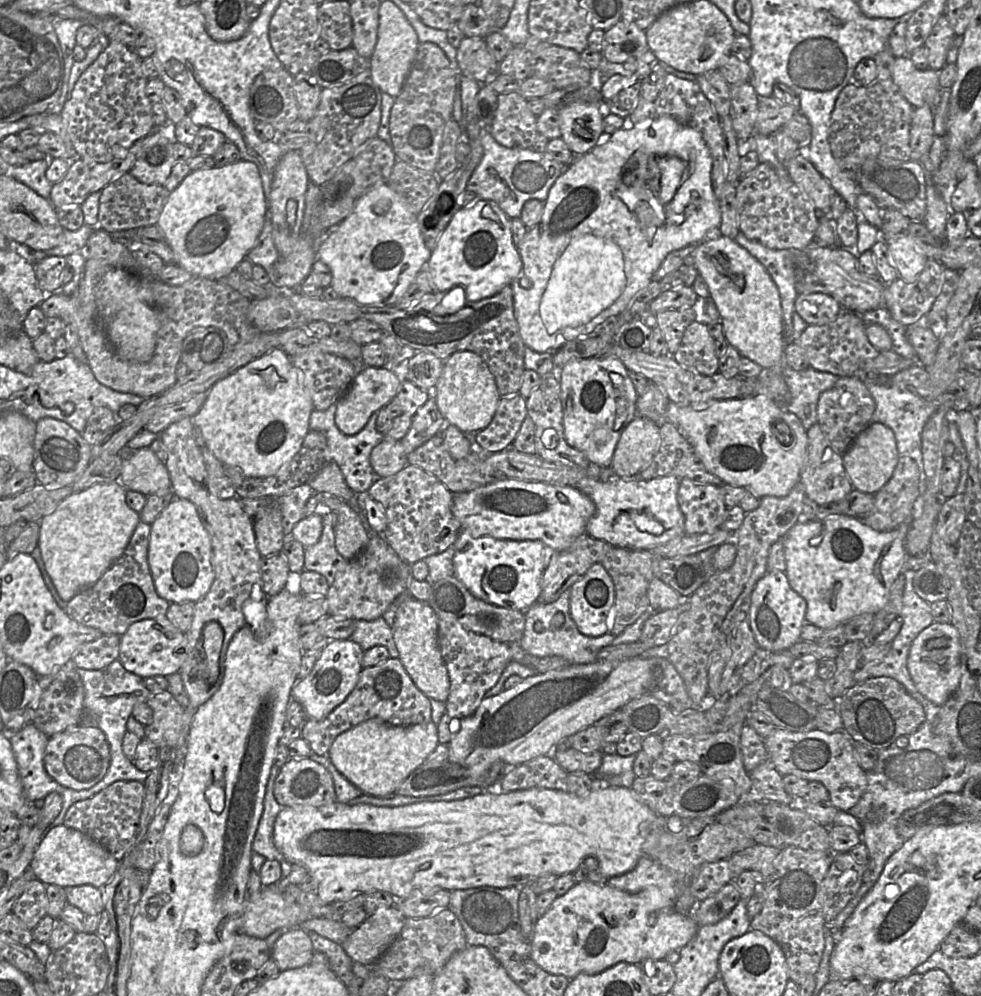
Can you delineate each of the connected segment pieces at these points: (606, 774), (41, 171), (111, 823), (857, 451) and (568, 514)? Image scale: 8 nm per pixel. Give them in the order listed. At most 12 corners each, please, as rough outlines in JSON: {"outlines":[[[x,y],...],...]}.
{"outlines":[[[603,754],[594,774],[604,785],[631,788],[635,755]],[[50,159],[5,166],[6,174],[49,200]],[[113,782],[62,824],[120,861],[133,844],[144,784]],[[873,422],[843,454],[853,488],[874,495],[893,475],[893,431]],[[512,478],[455,493],[472,537],[564,550],[592,500],[573,486]]]}

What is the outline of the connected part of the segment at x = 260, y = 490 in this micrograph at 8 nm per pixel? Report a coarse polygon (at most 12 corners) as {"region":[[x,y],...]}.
{"region":[[309,430],[299,451],[267,477],[224,465],[236,498],[272,499],[325,464],[326,436]]}

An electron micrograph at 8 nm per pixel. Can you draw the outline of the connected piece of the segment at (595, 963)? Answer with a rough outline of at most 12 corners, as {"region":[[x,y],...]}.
{"region":[[590,881],[536,921],[531,957],[572,979],[663,960],[697,933],[656,886]]}

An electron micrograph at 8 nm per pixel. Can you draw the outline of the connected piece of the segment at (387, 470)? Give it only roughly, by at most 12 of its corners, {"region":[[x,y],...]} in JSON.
{"region":[[383,440],[369,461],[379,478],[407,464],[400,440]]}

